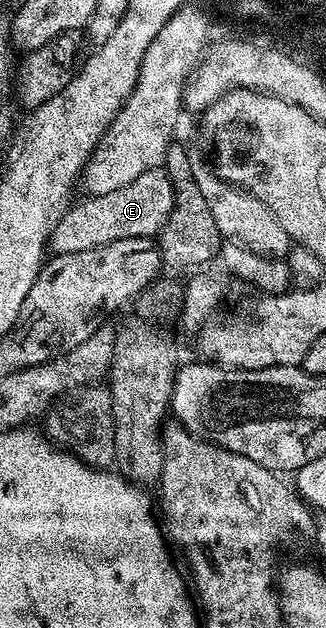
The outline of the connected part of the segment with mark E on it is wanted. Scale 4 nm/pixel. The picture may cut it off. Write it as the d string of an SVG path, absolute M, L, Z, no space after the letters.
M156 167L135 177L135 181L131 181L131 185L123 185L123 189L91 195L82 200L82 203L74 202L69 211L63 213L59 225L55 225L48 245L53 255L83 253L83 249L95 249L127 237L148 239L156 236L156 231L158 234L169 220L173 208L173 182L168 171Z

